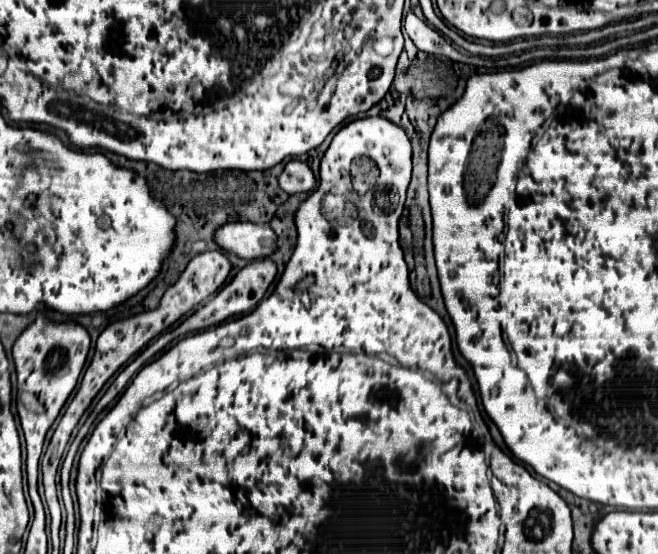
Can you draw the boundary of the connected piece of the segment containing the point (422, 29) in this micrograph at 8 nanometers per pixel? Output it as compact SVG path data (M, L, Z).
M408 13L406 15L404 27L406 27L406 33L410 35L412 43L420 51L442 55L442 57L448 57L452 61L460 61L462 59L462 53L460 51L456 51L438 31L434 31L428 23L424 23L422 19L418 19L414 13Z

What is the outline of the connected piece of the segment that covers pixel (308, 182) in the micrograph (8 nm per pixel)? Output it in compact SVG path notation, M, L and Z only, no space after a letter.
M292 159L290 163L286 163L282 175L280 175L280 187L288 193L288 195L296 195L296 193L310 193L316 185L316 177L310 169L308 163Z

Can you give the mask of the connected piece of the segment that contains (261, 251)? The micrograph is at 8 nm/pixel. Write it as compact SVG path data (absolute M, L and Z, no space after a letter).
M230 223L216 231L216 243L242 259L268 257L278 249L278 237L268 225Z

